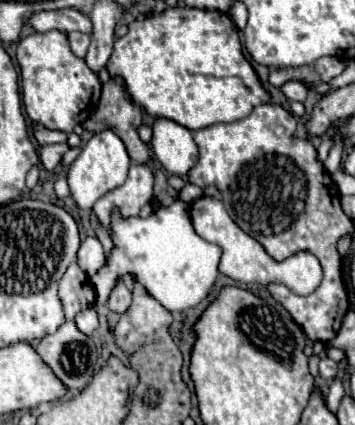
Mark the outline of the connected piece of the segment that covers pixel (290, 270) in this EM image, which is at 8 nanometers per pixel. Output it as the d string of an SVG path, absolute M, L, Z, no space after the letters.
M214 197L196 199L190 207L190 215L192 215L192 223L194 223L196 233L200 237L204 237L206 241L216 243L216 245L222 247L220 273L228 275L230 279L240 281L240 283L258 283L258 285L264 285L264 287L270 285L270 283L282 283L296 295L310 295L320 285L322 267L320 267L320 261L318 261L316 255L312 255L310 251L296 251L294 255L290 255L284 261L274 261L256 239L246 235L228 217L228 213L226 213L220 199L214 199Z

